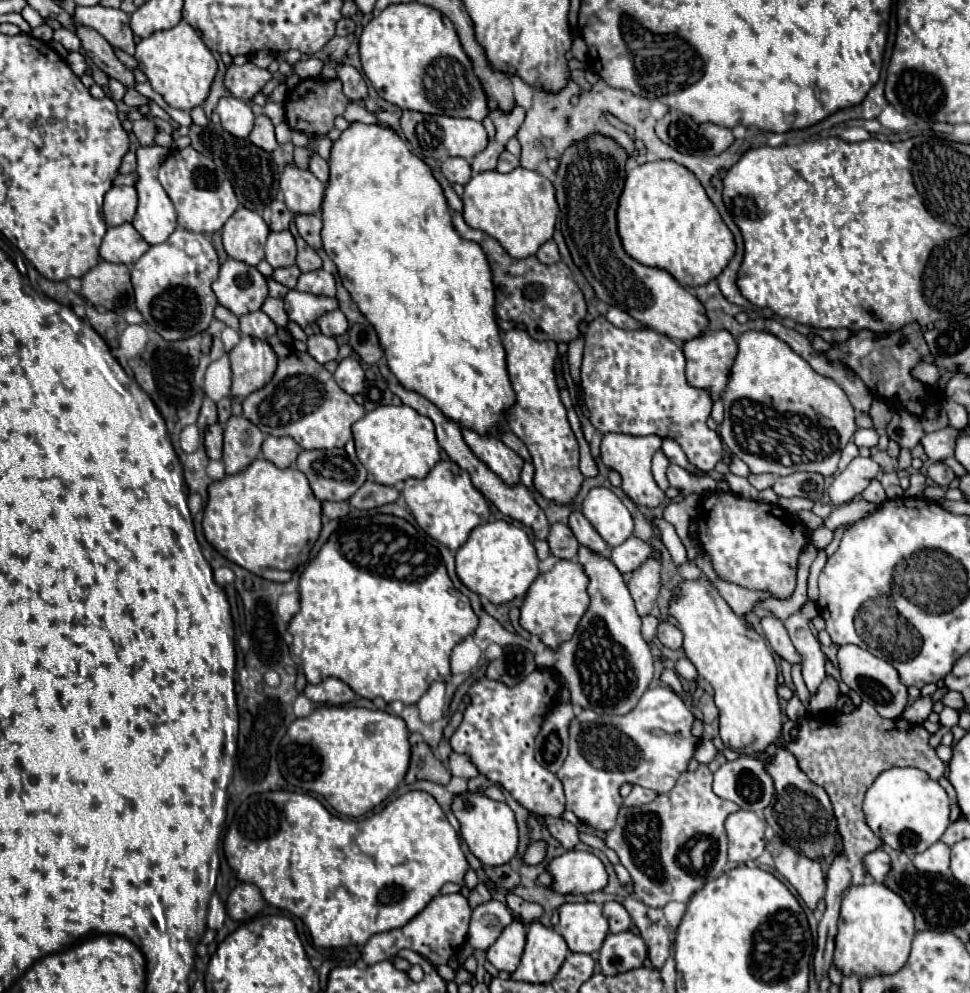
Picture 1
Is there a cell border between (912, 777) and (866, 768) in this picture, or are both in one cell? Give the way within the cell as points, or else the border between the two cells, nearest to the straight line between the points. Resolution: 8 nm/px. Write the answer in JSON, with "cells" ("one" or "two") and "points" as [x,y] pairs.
{"cells":"two","points":[[868,824],[866,824],[863,811],[866,790],[884,770],[892,766],[913,766],[927,772],[932,780],[938,781]]}

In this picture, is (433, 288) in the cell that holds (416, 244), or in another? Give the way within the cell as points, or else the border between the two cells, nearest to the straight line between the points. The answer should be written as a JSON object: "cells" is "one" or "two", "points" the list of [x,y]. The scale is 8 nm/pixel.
{"cells":"one","points":[[436,266]]}

